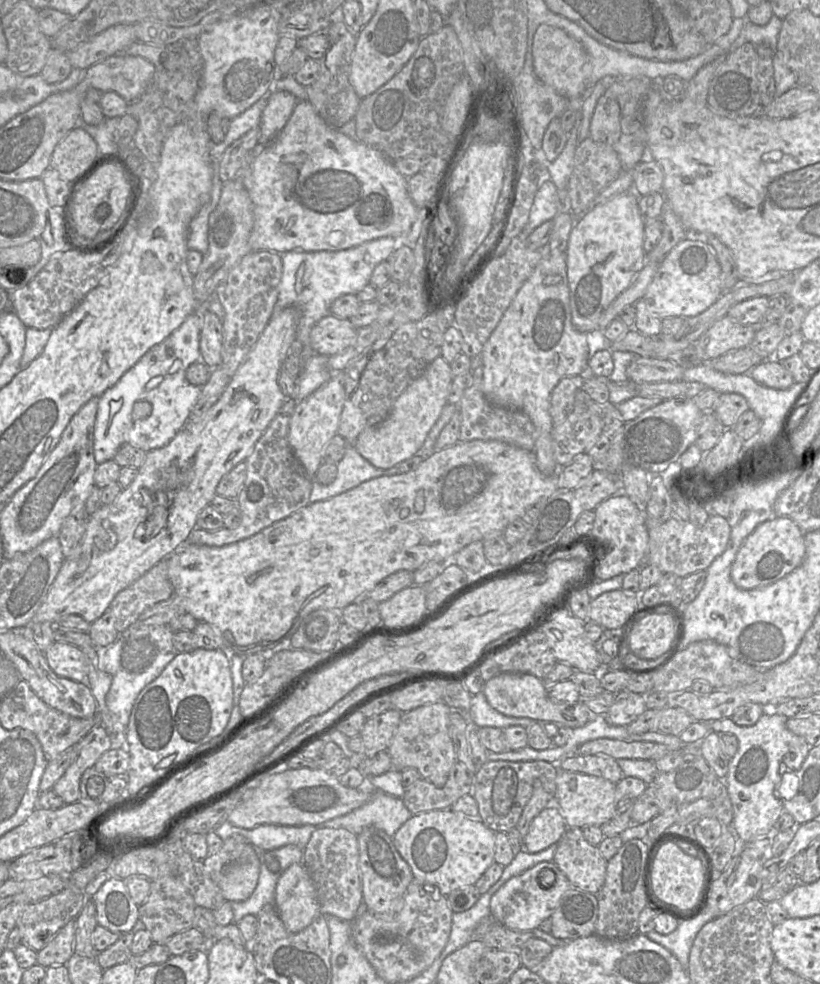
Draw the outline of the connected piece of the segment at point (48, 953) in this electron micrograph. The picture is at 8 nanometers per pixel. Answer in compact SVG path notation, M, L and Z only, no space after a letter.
M72 919L37 952L37 964L44 968L66 964L74 954L75 931L76 920Z

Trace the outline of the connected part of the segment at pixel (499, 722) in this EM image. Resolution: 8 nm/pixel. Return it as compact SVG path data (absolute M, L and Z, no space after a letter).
M483 691L472 695L470 716L472 723L477 728L495 727L504 729L515 725L528 727L529 725L537 722L529 718L509 717L499 713L489 705Z

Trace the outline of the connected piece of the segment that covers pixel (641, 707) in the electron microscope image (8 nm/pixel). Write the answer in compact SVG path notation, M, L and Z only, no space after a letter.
M624 690L614 695L606 718L612 725L628 726L646 709L646 695Z

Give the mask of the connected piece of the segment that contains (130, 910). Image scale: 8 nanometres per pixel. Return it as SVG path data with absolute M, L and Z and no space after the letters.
M109 877L91 899L96 907L98 925L111 932L130 932L139 919L139 906L121 878Z

